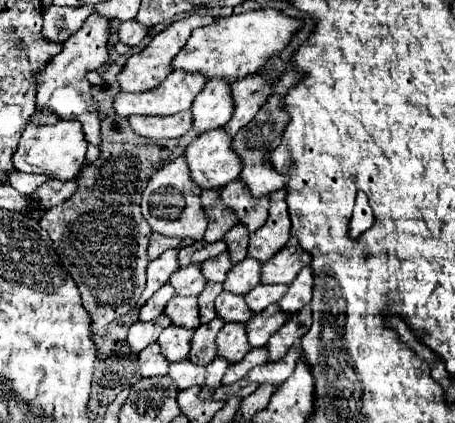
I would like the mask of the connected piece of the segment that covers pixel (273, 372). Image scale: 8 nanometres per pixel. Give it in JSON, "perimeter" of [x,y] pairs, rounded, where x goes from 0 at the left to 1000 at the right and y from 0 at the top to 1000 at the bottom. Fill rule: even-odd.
{"perimeter":[[[644,816],[631,839],[613,853],[591,853],[582,863],[565,863],[560,872],[547,877],[543,896],[565,901],[565,905],[600,905],[600,910],[618,910],[648,872],[653,849],[662,844],[662,820]]]}

